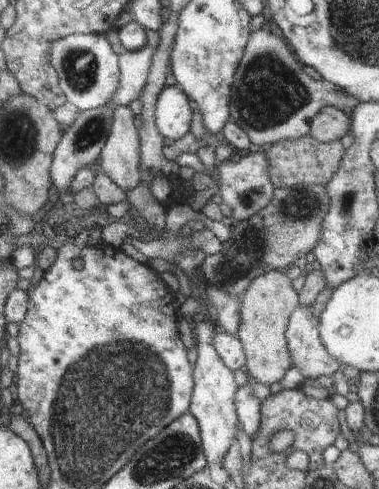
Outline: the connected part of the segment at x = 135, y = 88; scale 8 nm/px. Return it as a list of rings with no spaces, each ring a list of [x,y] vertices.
[[[146,45],[140,50],[134,52],[127,50],[120,55],[122,83],[107,106],[114,109],[117,105],[127,106],[129,102],[138,99],[147,79],[154,49]]]

